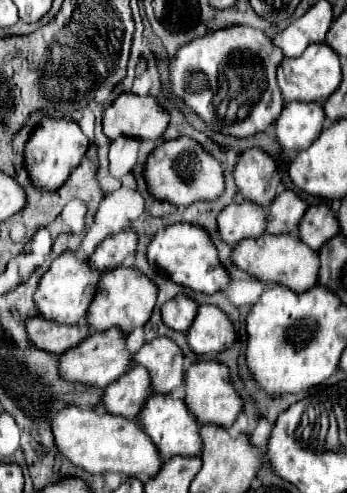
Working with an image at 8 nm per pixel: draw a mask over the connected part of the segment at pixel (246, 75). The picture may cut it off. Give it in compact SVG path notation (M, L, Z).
M232 25L210 31L186 43L170 63L172 91L208 125L232 137L252 137L266 131L284 109L276 83L276 67L284 53L258 29Z

